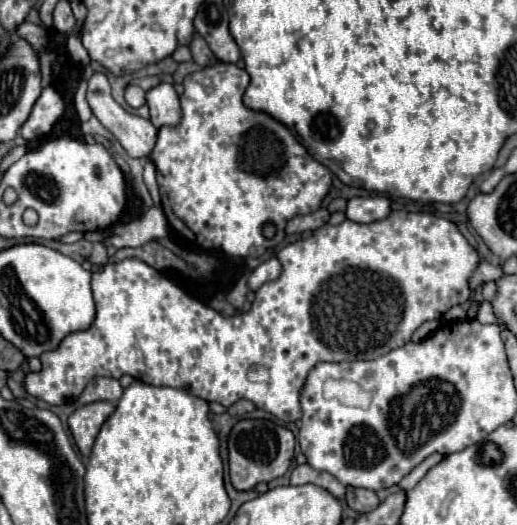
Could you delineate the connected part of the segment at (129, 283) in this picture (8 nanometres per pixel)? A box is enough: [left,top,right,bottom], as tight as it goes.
[25,210,479,422]

